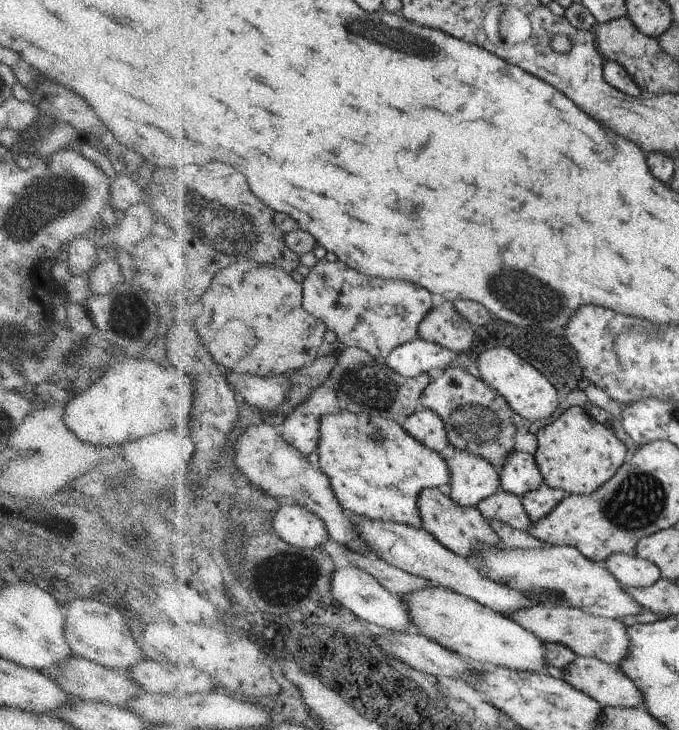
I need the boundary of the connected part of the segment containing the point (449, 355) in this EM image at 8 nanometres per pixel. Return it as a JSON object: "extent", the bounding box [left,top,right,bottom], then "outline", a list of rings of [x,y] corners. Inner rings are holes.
{"extent":[387,338,458,377],"outline":[[[420,338],[396,348],[387,362],[402,376],[415,377],[432,369],[446,370],[458,355],[454,350]]]}

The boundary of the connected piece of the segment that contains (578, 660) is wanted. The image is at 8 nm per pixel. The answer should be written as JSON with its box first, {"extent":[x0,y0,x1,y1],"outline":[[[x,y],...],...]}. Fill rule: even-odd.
{"extent":[561,656,645,708],"outline":[[[577,656],[566,668],[561,669],[564,676],[562,680],[568,681],[572,688],[580,689],[580,692],[587,693],[595,698],[603,706],[614,708],[640,707],[644,706],[645,698],[640,692],[635,681],[628,678],[627,673],[622,672],[617,666],[606,664],[597,658],[586,658]]]}

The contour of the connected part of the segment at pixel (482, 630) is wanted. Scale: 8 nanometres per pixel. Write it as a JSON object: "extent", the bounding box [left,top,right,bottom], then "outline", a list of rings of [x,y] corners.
{"extent":[404,585,546,672],"outline":[[[429,585],[424,590],[404,596],[404,600],[412,612],[412,620],[414,620],[412,629],[430,640],[435,640],[444,648],[483,664],[489,663],[524,672],[546,672],[544,641],[540,640],[535,633],[528,632],[527,628],[516,624],[511,617],[497,613],[487,605],[472,600],[472,597],[464,596],[446,587]]]}

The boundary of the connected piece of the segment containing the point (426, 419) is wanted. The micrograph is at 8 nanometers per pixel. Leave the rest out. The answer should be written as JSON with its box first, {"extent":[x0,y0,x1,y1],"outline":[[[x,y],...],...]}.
{"extent":[403,407,450,452],"outline":[[[421,407],[415,415],[409,416],[403,425],[412,436],[423,441],[428,448],[436,449],[436,452],[446,450],[450,443],[442,417],[433,410]]]}

